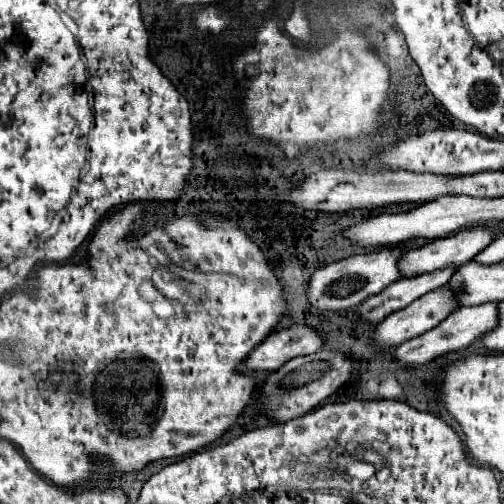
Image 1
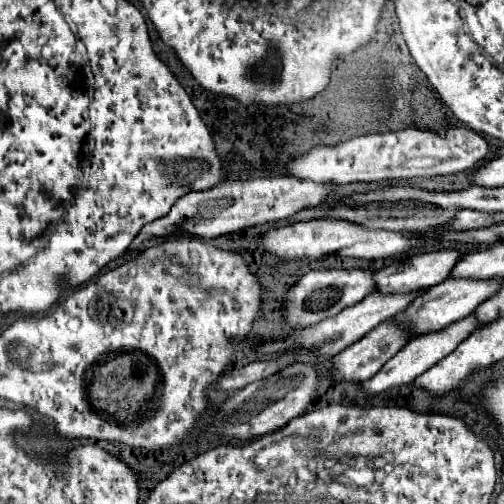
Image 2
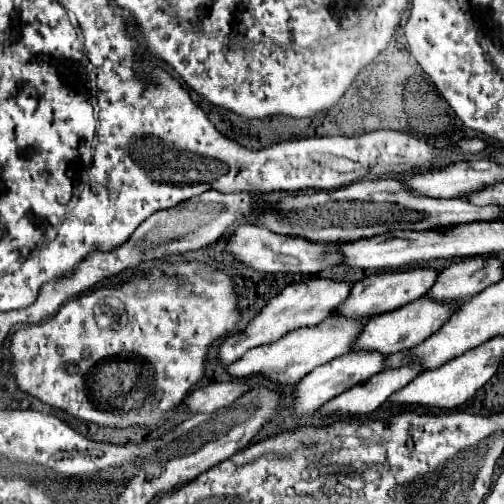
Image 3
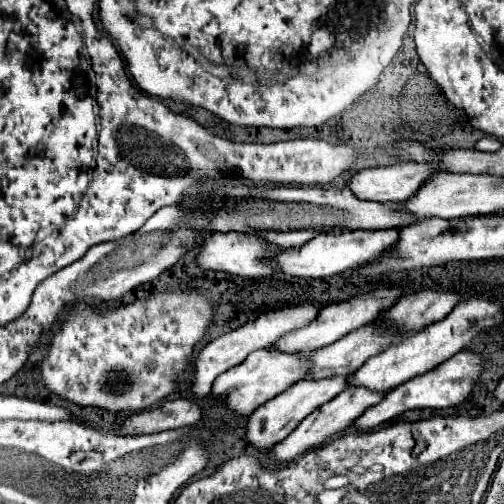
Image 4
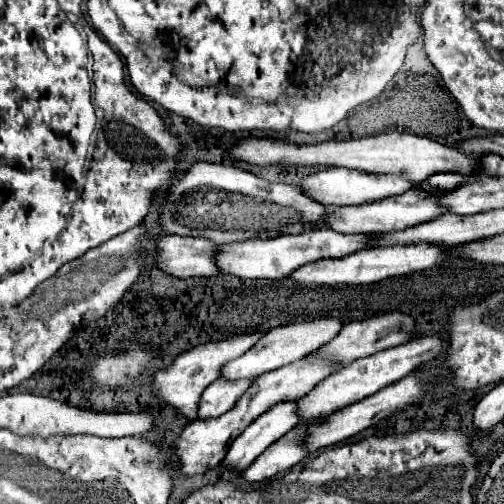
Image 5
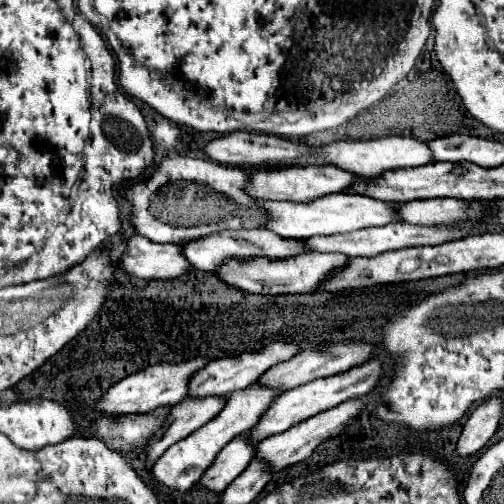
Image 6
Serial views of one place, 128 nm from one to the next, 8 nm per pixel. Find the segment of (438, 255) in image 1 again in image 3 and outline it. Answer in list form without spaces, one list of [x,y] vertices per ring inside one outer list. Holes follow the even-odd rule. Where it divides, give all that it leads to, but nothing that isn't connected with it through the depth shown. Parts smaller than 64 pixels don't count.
[[[414,268],[414,270],[370,274],[352,286],[350,298],[344,304],[340,304],[340,308],[336,308],[336,312],[344,314],[344,316],[352,316],[352,318],[364,318],[364,316],[368,318],[368,316],[392,312],[392,310],[402,308],[404,304],[428,294],[432,284],[436,282],[436,276],[438,276],[438,270],[434,270],[434,268]]]

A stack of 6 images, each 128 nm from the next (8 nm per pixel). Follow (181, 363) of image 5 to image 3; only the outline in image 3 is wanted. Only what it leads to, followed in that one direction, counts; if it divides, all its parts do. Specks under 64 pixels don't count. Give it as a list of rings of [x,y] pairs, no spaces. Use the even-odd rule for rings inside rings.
[[[310,278],[306,282],[288,284],[278,296],[274,296],[268,302],[268,306],[262,308],[262,312],[246,326],[244,332],[236,332],[224,340],[224,344],[220,346],[220,354],[218,354],[220,360],[224,364],[232,364],[240,360],[242,354],[248,352],[250,348],[272,344],[292,330],[320,324],[328,314],[332,314],[332,310],[336,310],[350,296],[350,290],[352,290],[352,282],[336,282],[330,278]]]

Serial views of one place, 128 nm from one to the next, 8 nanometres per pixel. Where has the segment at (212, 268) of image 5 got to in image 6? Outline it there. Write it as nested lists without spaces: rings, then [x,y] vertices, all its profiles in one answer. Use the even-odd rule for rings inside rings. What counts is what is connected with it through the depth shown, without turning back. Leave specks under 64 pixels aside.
[[[132,236],[122,256],[122,268],[138,278],[180,278],[194,270],[180,244],[158,244],[144,236]]]

